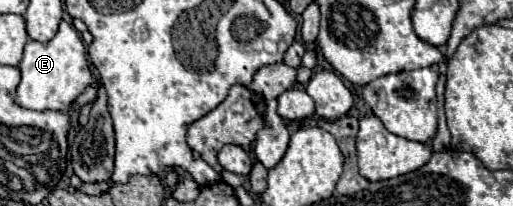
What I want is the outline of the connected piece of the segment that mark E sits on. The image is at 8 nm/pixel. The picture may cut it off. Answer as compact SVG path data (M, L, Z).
M66 21L60 23L56 37L48 43L28 39L18 69L22 73L22 79L16 89L16 103L32 111L68 111L74 99L92 83L86 47L74 25Z

